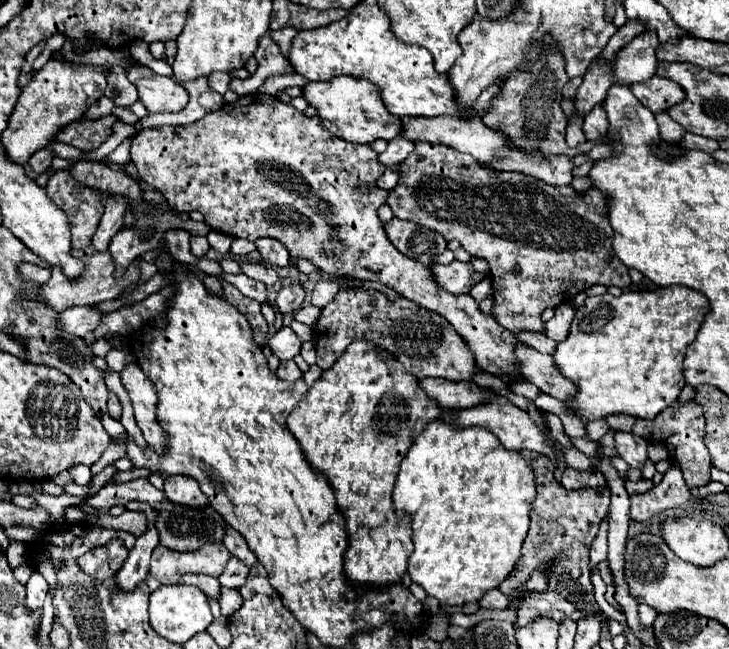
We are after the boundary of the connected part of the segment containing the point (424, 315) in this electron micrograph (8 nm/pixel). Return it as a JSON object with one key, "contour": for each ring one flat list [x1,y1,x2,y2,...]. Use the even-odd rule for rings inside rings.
{"contour":[[346,288,340,290,336,294,336,298,326,304,326,308,322,310,320,320,316,322,316,330,314,330,314,342,316,342,316,354,318,360,316,364,326,370,330,368,346,350,346,346,354,340,370,340,376,346,386,348,390,354,394,354,394,358,414,376,422,378,446,378,446,380,472,380,476,374,476,360,474,354,470,352,470,348,466,346,466,342,462,340,462,336,458,332,454,332,454,326,444,320,442,316,422,308,416,302,410,302,406,298,396,298,396,300,388,300,382,292,378,290,362,290,362,288]]}

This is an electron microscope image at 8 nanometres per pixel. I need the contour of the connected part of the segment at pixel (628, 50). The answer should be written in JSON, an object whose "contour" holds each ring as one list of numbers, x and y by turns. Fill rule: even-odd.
{"contour":[[642,32,636,36,630,44,626,44,616,54,614,64,614,78,620,84,634,84,644,82,656,74,656,48,658,48,658,36,654,32]]}

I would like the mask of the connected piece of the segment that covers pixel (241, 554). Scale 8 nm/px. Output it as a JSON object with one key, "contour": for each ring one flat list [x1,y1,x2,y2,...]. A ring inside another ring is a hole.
{"contour":[[228,526,228,532,226,532,226,540,224,540,224,546,232,552,232,556,240,558,246,566,254,566,256,562,256,556,250,552,246,540,242,540,242,534,234,532,234,528]]}

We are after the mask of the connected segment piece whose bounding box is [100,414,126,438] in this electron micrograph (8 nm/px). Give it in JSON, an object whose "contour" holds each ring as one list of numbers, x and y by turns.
{"contour":[[106,414,106,416,100,416,100,422,102,422,104,430,106,430,106,432,108,432,112,438,122,438,122,434,126,434,124,426,122,426,118,420,110,418,108,414]]}

